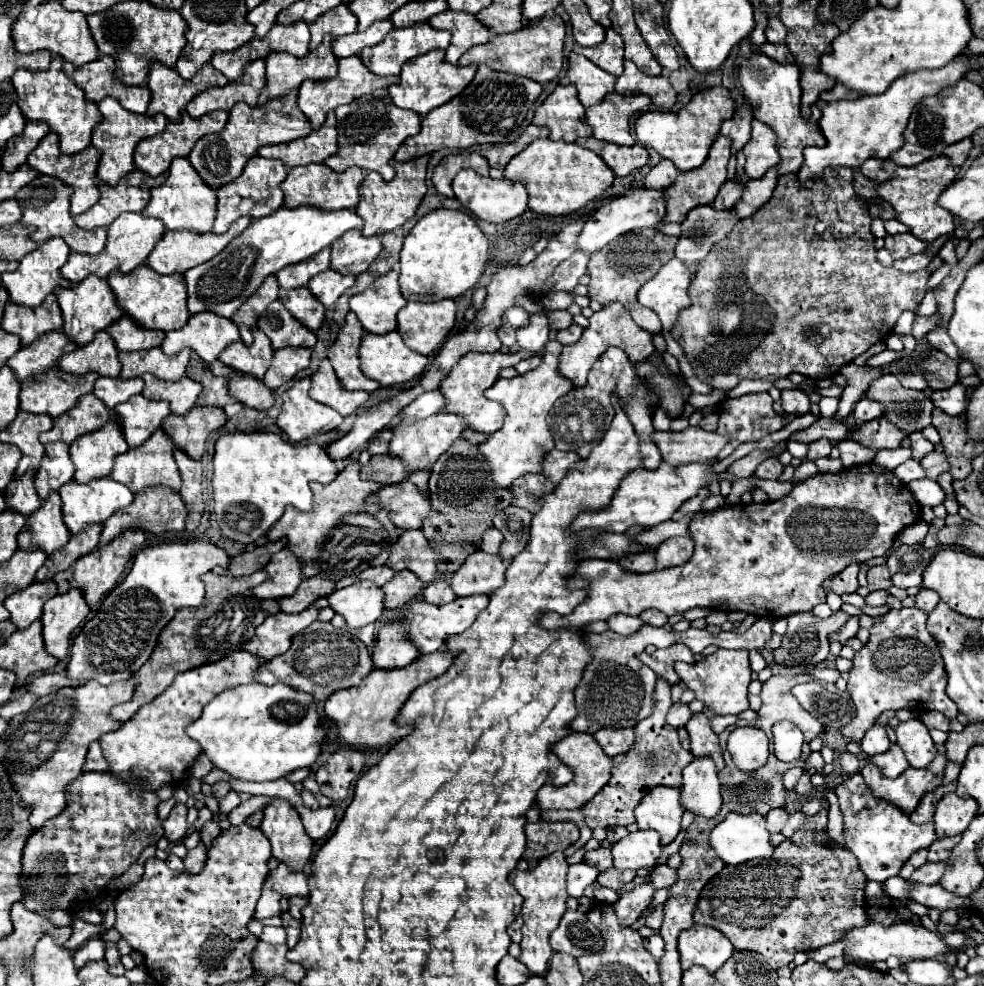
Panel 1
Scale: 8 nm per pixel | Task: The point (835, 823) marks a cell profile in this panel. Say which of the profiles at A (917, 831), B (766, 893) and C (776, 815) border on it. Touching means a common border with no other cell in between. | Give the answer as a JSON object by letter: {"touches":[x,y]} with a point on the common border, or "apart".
{"A":{"touches":[843,820]},"B":{"touches":[827,815]},"C":"apart"}

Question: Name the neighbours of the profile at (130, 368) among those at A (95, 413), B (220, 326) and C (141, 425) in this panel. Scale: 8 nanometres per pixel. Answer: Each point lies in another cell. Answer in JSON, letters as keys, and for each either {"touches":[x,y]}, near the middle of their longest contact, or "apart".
{"A":"apart","B":{"touches":[175,353]},"C":"apart"}

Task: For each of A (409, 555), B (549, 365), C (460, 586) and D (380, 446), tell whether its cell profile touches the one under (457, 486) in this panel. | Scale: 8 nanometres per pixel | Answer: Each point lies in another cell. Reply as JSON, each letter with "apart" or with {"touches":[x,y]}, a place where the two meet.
{"A":{"touches":[429,544]},"B":{"touches":[489,470]},"C":{"touches":[468,556]},"D":"apart"}

